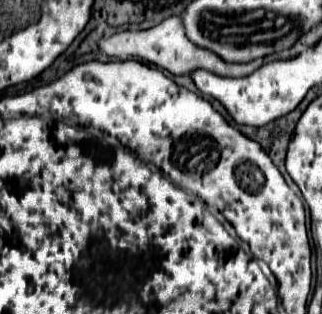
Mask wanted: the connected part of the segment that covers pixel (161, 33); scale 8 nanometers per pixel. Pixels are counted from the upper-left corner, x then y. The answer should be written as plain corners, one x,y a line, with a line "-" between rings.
170,16
170,18
166,18
164,22
160,22
158,26
152,26
152,28
148,28
148,30
122,30
122,32
116,32
116,34
112,34
110,38
102,38
102,40
98,42
98,48
100,48
104,54
112,56
112,58
122,58
122,60
124,60
124,58
140,58
140,60
144,60
144,62
148,62
148,64
154,64
154,66
158,66
158,68
162,68
162,70
168,70
170,74
176,74
176,76
180,76
180,74
190,74
190,72
196,70
196,68
204,68
204,70
210,70
210,72
214,72
214,74
218,74
218,76
234,76
234,78
238,78
238,76
248,76
248,74
252,74
252,72
254,72
258,66
262,66
264,62
270,62
272,58
276,58
274,54
270,54
270,56
264,56
264,58
250,60
250,62
246,62
246,64
226,62
226,60
222,60
220,56
216,56
214,52
204,50
204,48
200,48
200,46
194,46
194,44
186,38
184,28
182,28
178,16

